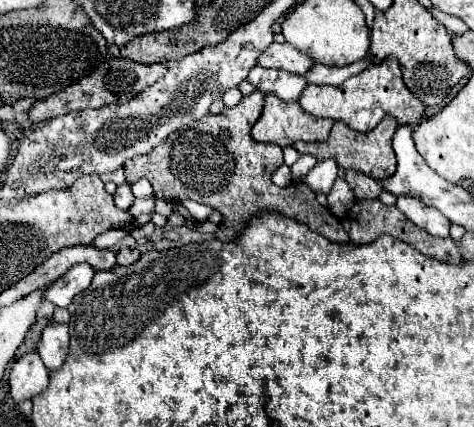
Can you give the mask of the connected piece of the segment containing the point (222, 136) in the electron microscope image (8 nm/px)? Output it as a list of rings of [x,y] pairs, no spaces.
[[[254,91],[254,93],[242,97],[238,105],[224,107],[224,111],[218,113],[218,115],[206,115],[204,119],[194,121],[188,127],[184,127],[187,125],[170,127],[168,139],[164,139],[158,147],[154,147],[146,155],[134,157],[134,159],[124,163],[126,181],[132,185],[132,183],[136,183],[138,179],[144,177],[152,183],[154,195],[160,197],[160,199],[176,199],[176,201],[194,199],[198,203],[210,205],[214,211],[220,211],[224,219],[218,225],[218,231],[214,233],[214,237],[220,239],[220,241],[232,241],[236,237],[236,233],[240,233],[240,229],[246,225],[246,221],[250,217],[254,217],[256,213],[260,213],[264,209],[278,209],[278,211],[282,211],[282,215],[306,223],[312,231],[318,231],[320,235],[324,235],[326,239],[330,239],[334,243],[348,243],[350,239],[348,239],[348,233],[344,231],[340,219],[334,217],[328,207],[322,207],[322,205],[318,207],[316,193],[306,183],[298,183],[298,187],[278,187],[278,185],[272,183],[272,173],[284,163],[282,147],[258,143],[250,137],[250,129],[258,121],[262,107],[264,107],[264,95],[260,91]]]

